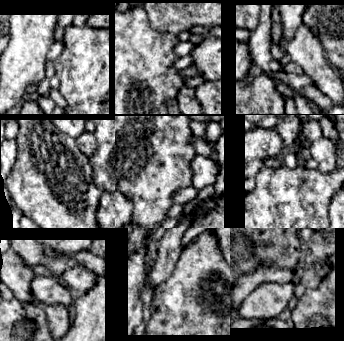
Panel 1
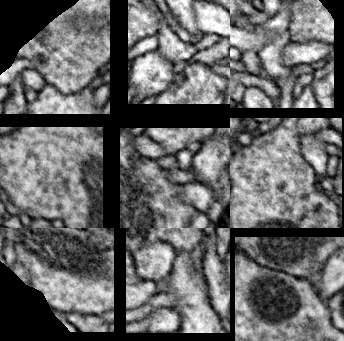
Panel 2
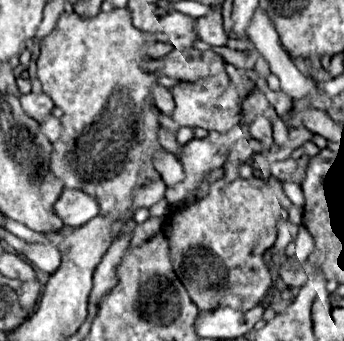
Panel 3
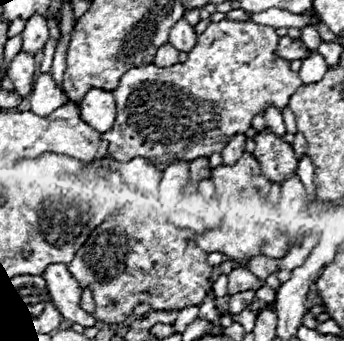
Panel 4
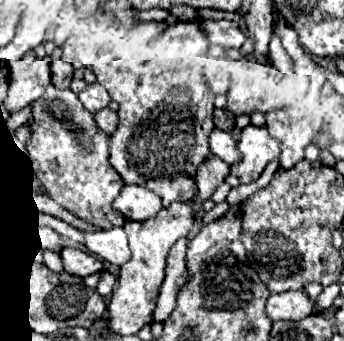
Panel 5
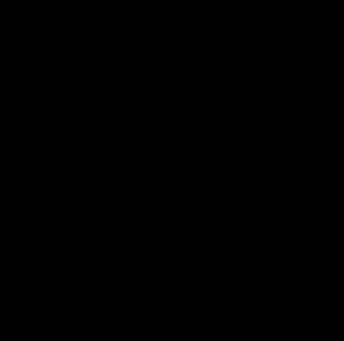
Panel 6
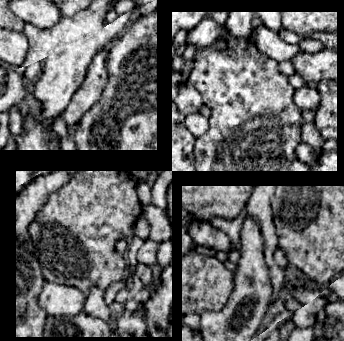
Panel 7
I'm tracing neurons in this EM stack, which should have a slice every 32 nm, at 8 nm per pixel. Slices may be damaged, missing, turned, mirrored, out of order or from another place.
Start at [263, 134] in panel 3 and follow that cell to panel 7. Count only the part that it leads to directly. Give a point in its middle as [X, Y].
[306, 316]

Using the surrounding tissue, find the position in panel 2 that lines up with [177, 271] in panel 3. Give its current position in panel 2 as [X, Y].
[267, 263]

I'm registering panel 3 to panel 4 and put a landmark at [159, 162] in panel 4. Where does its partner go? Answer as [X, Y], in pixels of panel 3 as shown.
[145, 171]

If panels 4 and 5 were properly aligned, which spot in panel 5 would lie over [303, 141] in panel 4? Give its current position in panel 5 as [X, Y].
[181, 7]

